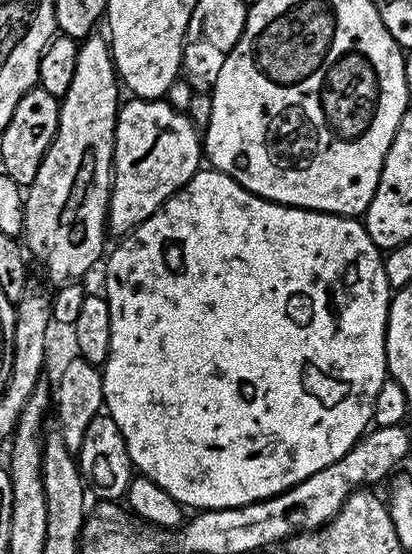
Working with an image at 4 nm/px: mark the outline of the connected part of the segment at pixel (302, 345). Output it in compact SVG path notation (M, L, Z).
M201 170L195 172L157 212L150 214L150 218L143 220L135 230L127 233L121 240L124 241L113 252L111 249L107 253L106 263L103 265L103 268L105 268L102 295L110 306L110 354L108 355L108 361L102 365L104 408L107 415L114 418L118 430L122 430L122 438L126 442L126 450L132 459L133 469L139 475L150 478L150 482L162 486L162 490L166 490L166 494L170 494L170 498L174 498L185 509L237 508L238 506L253 504L259 500L268 500L272 496L277 496L280 492L285 492L287 488L301 484L306 478L318 474L318 470L338 462L338 458L345 456L355 446L357 440L365 435L366 429L372 424L374 398L378 394L378 386L382 386L388 370L384 335L388 329L390 289L381 249L376 247L376 244L370 238L370 234L365 230L359 219L351 216L336 216L332 212L315 212L309 208L291 208L289 204L276 204L272 200L263 200L250 190L246 190L238 181L230 178L224 172Z

